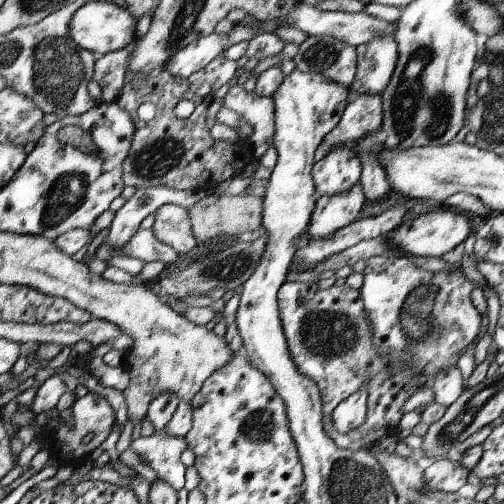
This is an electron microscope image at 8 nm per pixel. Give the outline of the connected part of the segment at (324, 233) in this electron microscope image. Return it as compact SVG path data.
M355 184L349 192L339 196L321 196L317 198L315 210L309 218L307 226L307 242L313 240L325 240L337 234L337 230L349 226L359 218L361 206L365 202L365 194L361 190L361 184Z

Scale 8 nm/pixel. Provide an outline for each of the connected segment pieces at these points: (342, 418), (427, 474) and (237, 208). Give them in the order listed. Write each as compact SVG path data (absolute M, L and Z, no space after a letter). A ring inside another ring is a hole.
M361 388L353 396L347 396L335 410L331 412L331 420L337 432L345 434L357 426L361 426L367 418L367 390Z
M447 458L437 460L423 472L423 486L429 492L445 492L445 494L457 494L461 486L467 484L469 470L461 464L453 464Z
M209 192L205 198L201 198L195 206L189 208L189 220L191 230L195 236L195 244L209 244L215 236L239 236L241 232L251 232L261 228L261 212L263 212L263 198L239 194L229 196L223 192Z

